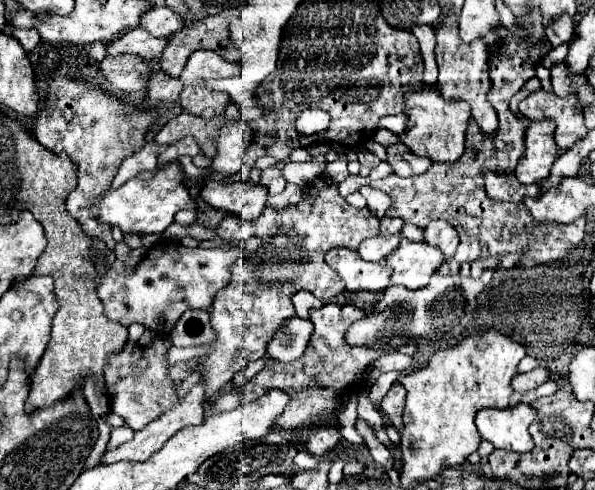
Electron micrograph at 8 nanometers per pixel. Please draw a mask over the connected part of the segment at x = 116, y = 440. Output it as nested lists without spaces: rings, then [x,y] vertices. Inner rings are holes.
[[[127,425],[112,429],[106,451],[114,450],[123,443],[130,441],[134,434],[135,432]]]

